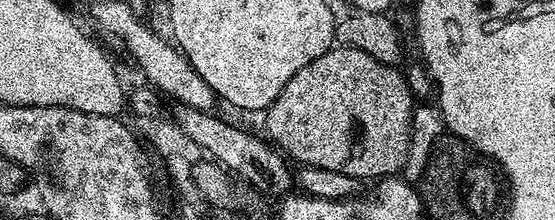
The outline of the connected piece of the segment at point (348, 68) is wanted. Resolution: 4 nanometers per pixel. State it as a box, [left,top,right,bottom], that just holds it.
[263,47,414,179]

